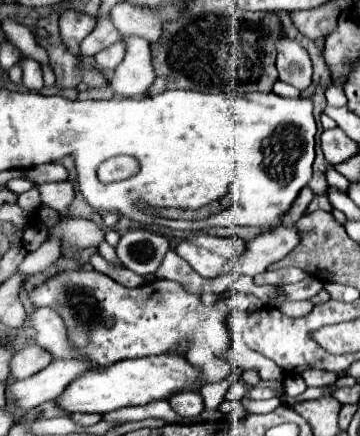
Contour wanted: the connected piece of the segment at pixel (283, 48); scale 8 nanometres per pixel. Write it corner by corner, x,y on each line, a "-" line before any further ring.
284,39
276,47
278,47
276,67
280,73
280,81
290,83
300,91
308,89
312,83
312,65
308,53
294,39

